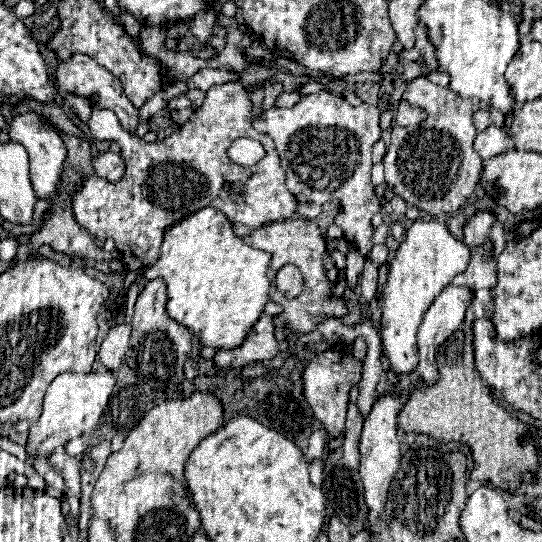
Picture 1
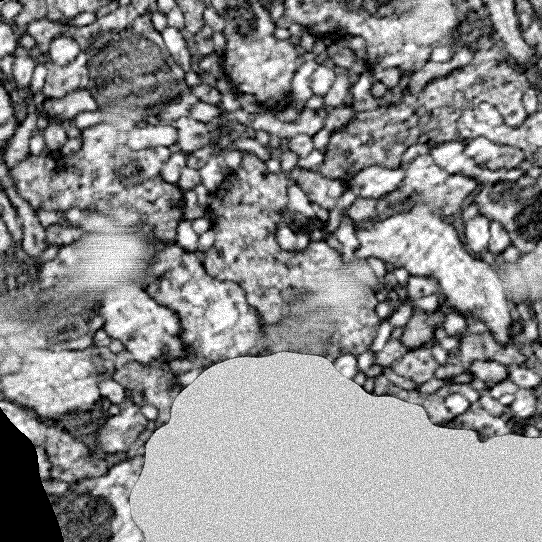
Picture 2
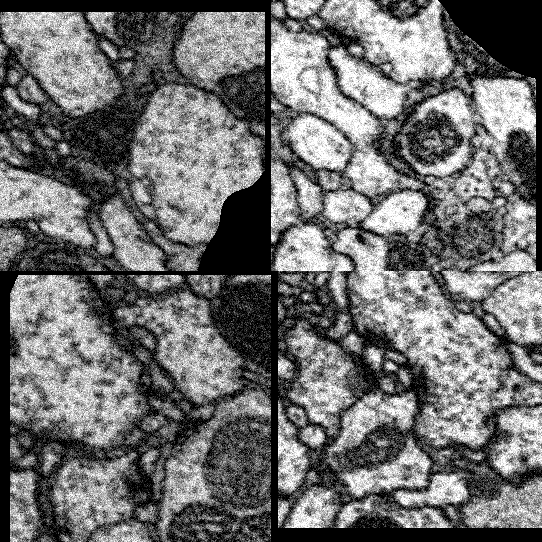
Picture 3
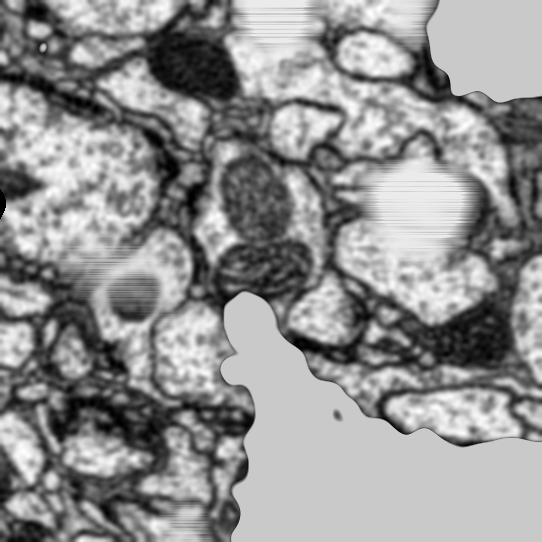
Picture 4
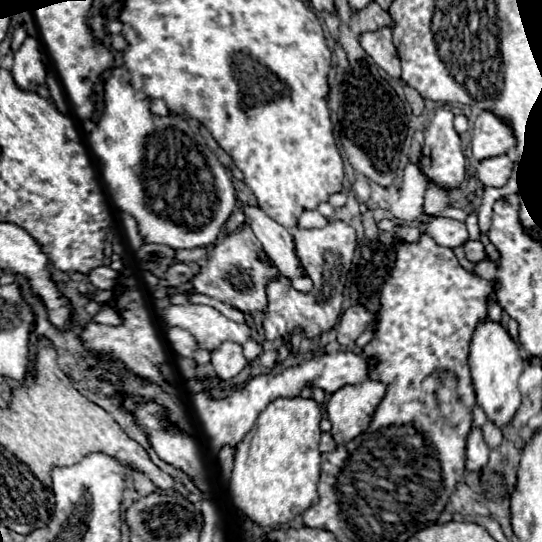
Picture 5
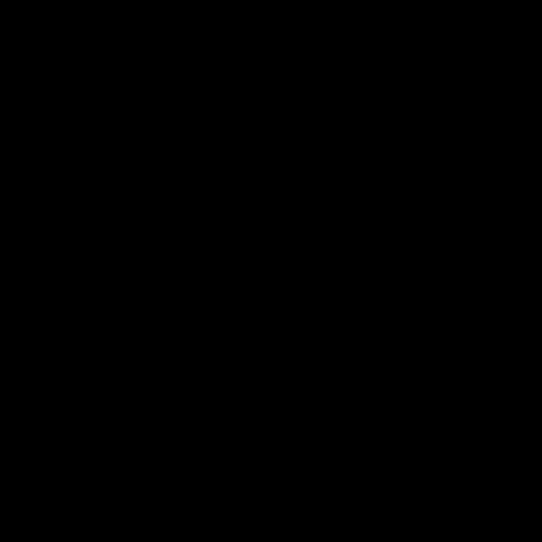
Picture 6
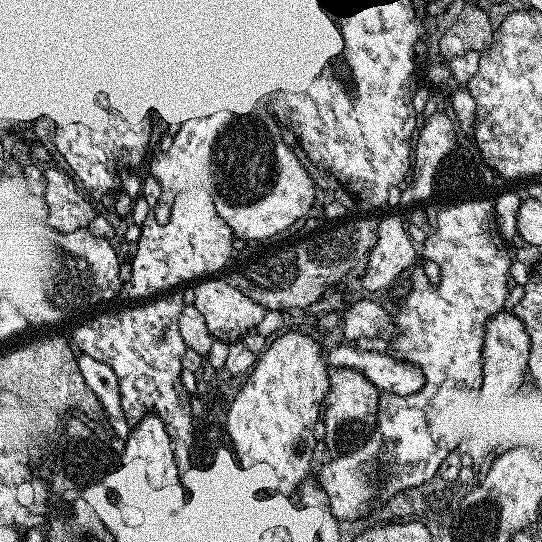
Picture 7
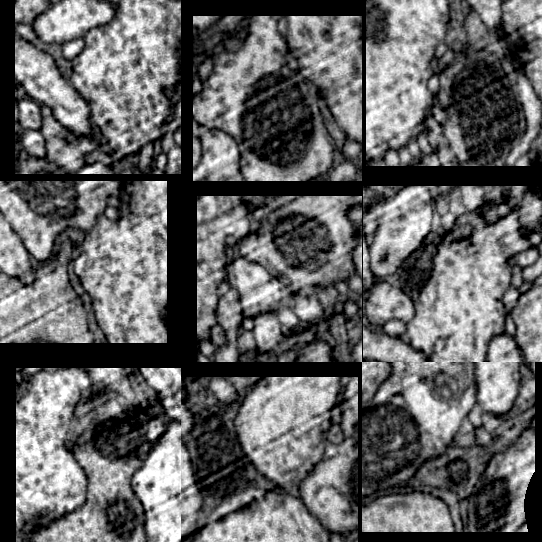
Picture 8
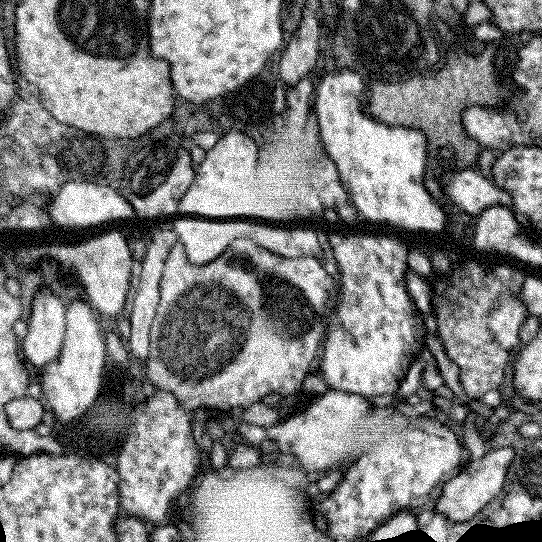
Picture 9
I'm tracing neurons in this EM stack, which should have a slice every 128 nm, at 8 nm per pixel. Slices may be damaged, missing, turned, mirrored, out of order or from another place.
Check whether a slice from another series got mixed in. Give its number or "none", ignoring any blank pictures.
2

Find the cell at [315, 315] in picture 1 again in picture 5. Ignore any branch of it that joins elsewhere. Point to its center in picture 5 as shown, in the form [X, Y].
[214, 327]

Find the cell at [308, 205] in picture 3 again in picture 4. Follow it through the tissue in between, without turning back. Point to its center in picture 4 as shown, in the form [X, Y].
[357, 197]

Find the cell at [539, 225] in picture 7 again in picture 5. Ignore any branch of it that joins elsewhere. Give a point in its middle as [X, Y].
[494, 173]

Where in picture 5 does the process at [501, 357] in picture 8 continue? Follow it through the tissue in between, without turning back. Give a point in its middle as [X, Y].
[496, 365]

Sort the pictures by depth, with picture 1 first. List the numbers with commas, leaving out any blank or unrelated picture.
1, 9, 3, 4, 7, 8, 5

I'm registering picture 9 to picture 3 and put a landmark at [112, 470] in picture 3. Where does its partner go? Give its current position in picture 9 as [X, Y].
[296, 431]

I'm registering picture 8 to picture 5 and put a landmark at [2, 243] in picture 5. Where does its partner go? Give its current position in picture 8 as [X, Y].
[75, 110]

